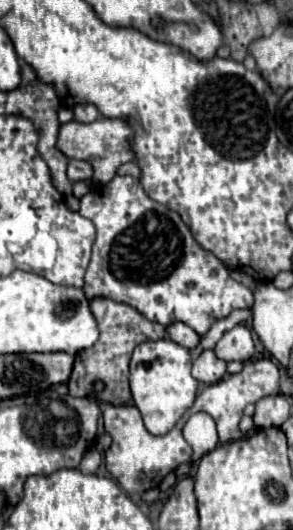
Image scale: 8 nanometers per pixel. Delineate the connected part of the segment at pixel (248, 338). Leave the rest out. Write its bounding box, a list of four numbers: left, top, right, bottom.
[214,325,254,361]

